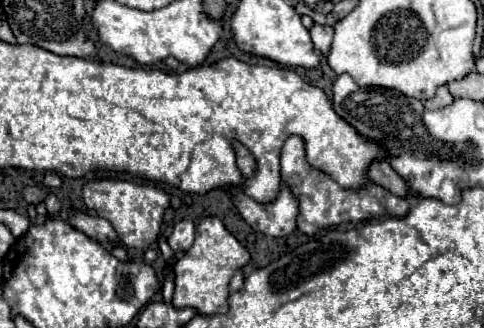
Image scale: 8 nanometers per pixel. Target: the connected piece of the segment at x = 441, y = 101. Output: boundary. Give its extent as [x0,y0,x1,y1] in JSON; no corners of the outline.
[425,86,453,110]

